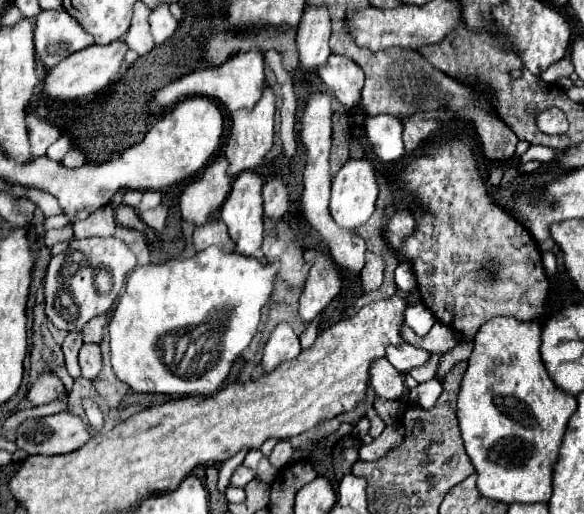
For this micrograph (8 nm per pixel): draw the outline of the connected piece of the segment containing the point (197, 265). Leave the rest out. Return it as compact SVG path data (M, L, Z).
M220 247L198 251L190 259L174 259L162 265L136 267L108 325L112 367L120 381L140 393L164 395L212 395L228 379L232 363L242 355L256 335L260 309L270 301L280 265L260 263L238 251L224 253Z

